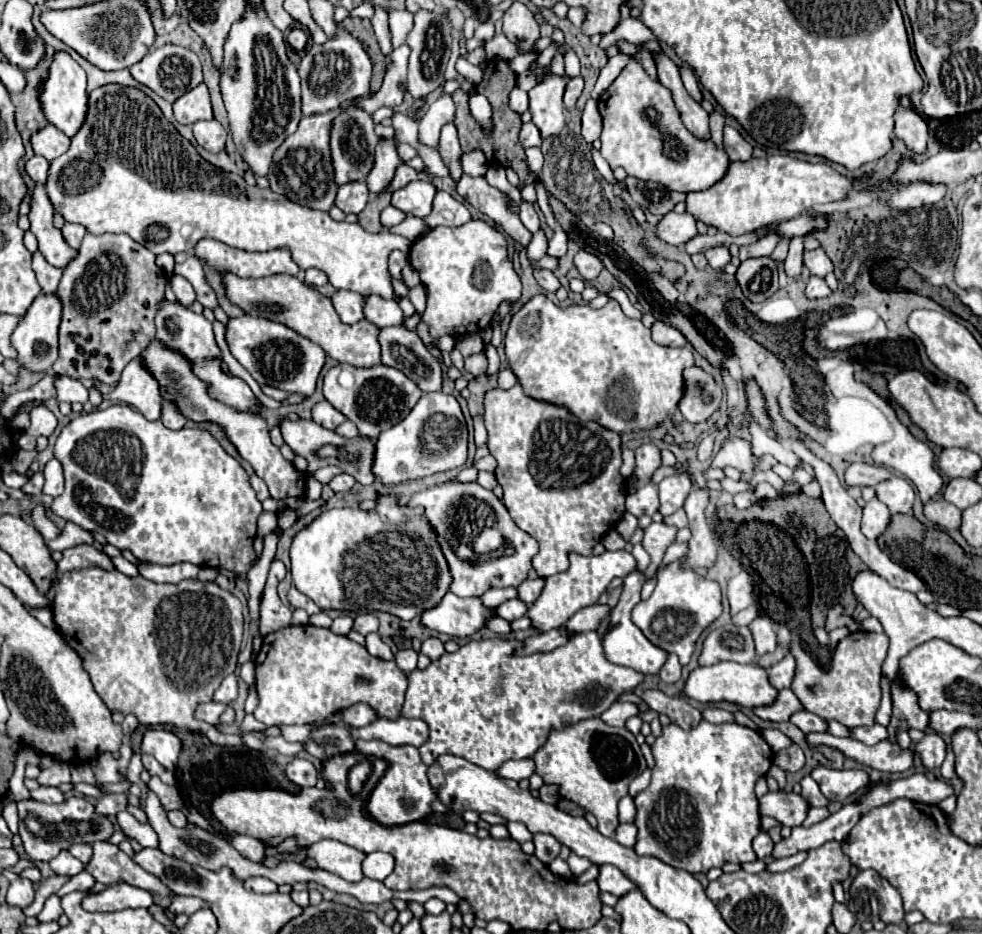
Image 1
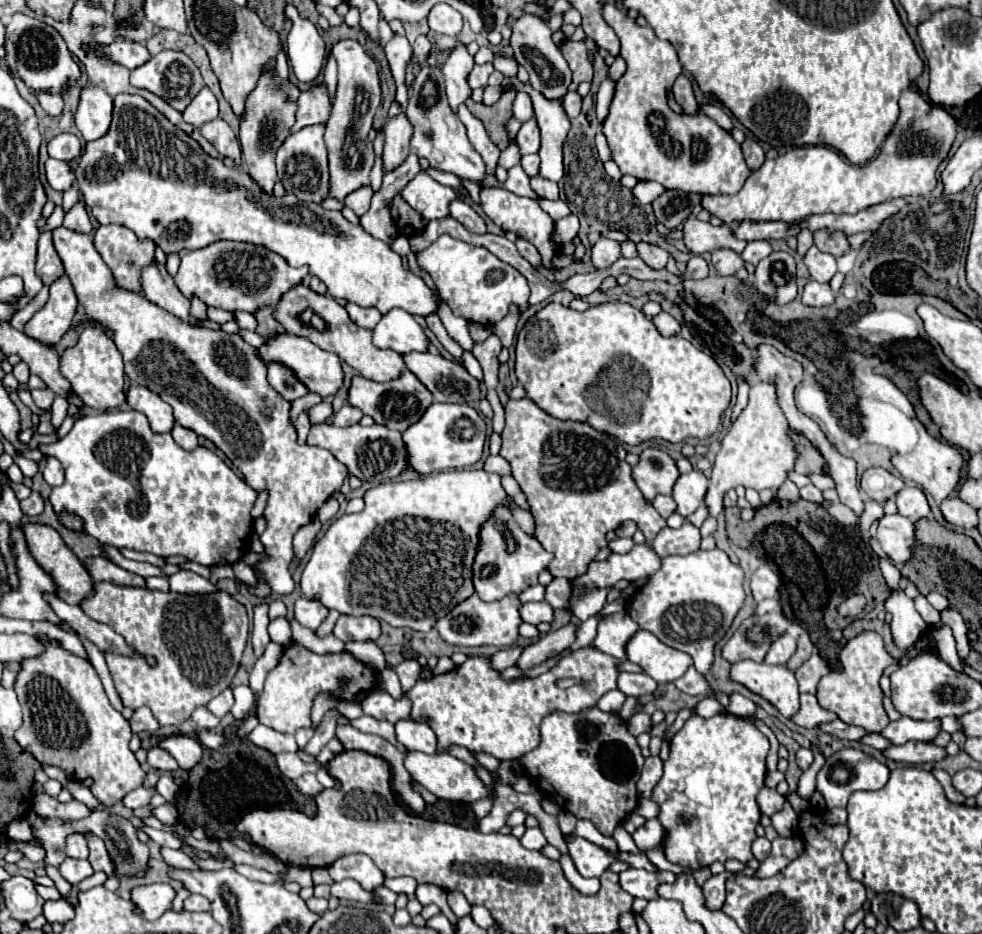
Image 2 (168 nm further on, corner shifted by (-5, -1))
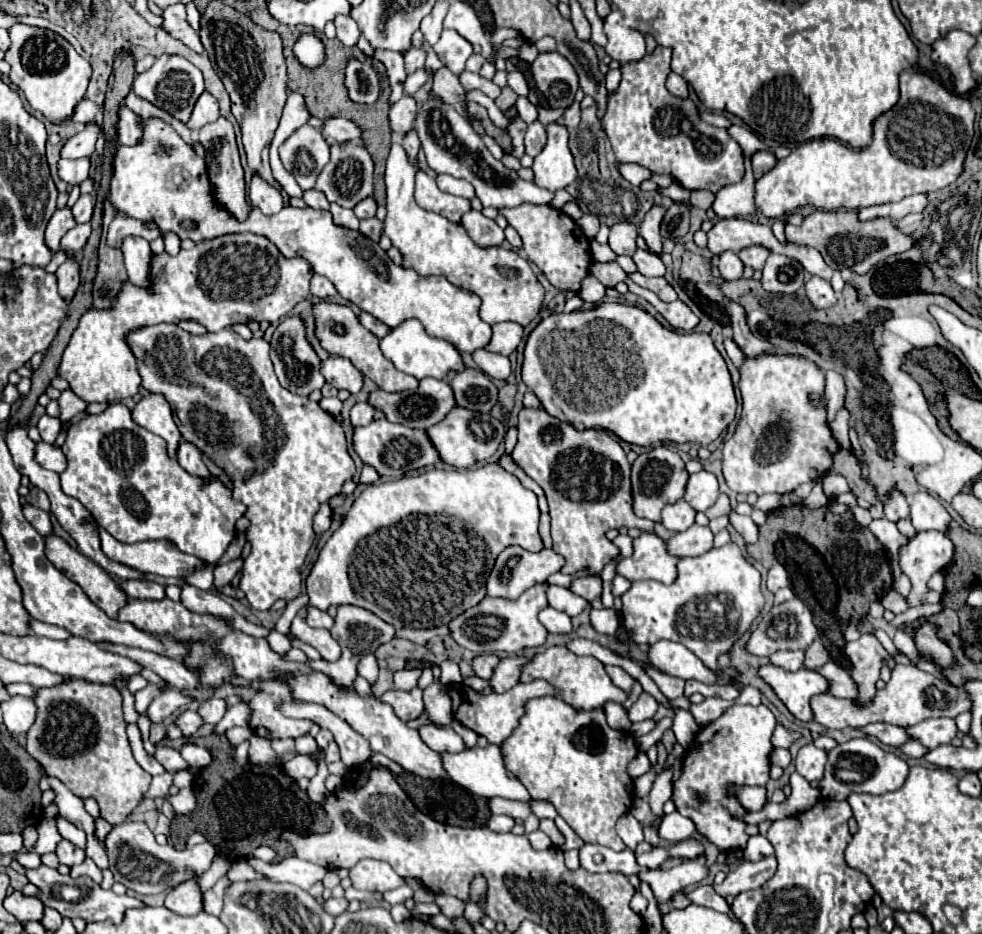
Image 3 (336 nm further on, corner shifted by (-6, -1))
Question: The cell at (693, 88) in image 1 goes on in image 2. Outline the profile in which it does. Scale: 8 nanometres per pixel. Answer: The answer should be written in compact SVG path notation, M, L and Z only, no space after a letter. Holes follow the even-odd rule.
M706 104L706 106L702 106L702 112L704 114L708 114L722 130L726 130L726 132L730 132L732 128L734 128L734 124L732 124L732 120L726 116L726 112L720 108L720 106L710 106L710 104Z

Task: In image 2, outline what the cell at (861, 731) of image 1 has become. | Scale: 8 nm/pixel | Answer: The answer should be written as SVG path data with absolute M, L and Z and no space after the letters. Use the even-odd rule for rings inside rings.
M898 718L896 722L890 722L880 734L888 740L892 740L894 744L906 744L910 740L924 740L930 742L934 740L938 734L942 732L940 728L940 720L932 720L932 722L918 722L912 718Z

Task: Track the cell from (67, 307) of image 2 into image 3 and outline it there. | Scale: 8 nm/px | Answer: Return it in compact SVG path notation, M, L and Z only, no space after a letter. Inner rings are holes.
M67 258L59 268L57 268L57 288L61 298L67 302L75 296L81 280L79 280L79 260L77 258Z

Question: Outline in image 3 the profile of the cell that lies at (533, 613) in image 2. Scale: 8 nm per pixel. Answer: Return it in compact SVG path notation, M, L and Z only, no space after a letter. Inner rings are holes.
M547 606L545 610L539 612L539 622L551 632L551 634L567 634L571 632L571 618L565 612L553 610L551 606Z

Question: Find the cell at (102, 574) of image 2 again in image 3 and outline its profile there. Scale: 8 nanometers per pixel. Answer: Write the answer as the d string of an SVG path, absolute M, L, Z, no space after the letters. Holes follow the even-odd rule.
M117 580L117 582L119 582L119 588L129 598L151 598L151 600L165 598L165 588L149 580Z

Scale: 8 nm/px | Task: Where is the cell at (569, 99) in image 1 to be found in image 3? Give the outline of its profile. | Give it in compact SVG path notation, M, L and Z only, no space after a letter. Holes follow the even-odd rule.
M573 102L569 108L565 108L563 116L561 116L557 122L559 122L559 124L563 124L563 126L567 126L569 130L573 130L573 128L577 128L579 118L581 118L581 108L579 108L579 102Z

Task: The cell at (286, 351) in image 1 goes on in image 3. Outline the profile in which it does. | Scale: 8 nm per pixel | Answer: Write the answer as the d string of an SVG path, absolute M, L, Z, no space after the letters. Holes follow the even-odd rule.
M329 356L327 360L321 360L321 374L325 382L337 390L349 390L351 394L357 394L363 386L363 374L341 356Z

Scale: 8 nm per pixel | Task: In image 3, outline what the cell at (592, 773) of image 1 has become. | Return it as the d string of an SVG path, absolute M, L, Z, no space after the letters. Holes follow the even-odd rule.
M553 696L533 698L527 702L525 716L513 734L503 742L501 750L505 768L529 790L531 798L549 800L583 842L609 846L613 850L625 848L615 832L615 822L633 806L633 780L627 774L627 764L639 750L629 732L613 730L607 724L603 710L573 710L573 706Z

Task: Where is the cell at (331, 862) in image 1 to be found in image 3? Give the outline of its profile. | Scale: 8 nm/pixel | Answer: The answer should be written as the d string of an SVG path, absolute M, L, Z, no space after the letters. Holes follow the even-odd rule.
M359 860L357 866L349 870L349 878L353 882L353 888L357 890L387 892L405 884L405 880L397 876L387 862L377 862L377 860Z

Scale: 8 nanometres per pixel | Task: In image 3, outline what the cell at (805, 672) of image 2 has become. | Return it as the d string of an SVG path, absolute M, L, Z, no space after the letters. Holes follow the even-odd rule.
M827 662L819 668L819 674L825 676L825 680L829 682L829 690L827 694L837 696L837 698L855 698L857 696L857 688L853 684L853 680L849 678L847 670L843 670L841 666L837 666L835 662Z

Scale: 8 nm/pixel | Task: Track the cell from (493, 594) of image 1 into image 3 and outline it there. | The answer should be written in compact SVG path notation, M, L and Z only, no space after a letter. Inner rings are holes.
M547 584L545 586L545 596L547 596L549 606L553 606L555 610L561 610L569 616L577 616L579 612L583 612L583 608L587 608L587 600L573 594L569 588Z

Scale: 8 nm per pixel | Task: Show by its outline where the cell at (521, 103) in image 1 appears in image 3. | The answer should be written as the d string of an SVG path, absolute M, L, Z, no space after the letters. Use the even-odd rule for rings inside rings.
M519 98L515 102L515 108L517 108L517 114L521 120L525 120L527 124L531 124L535 118L537 118L537 108L527 100L527 98Z

